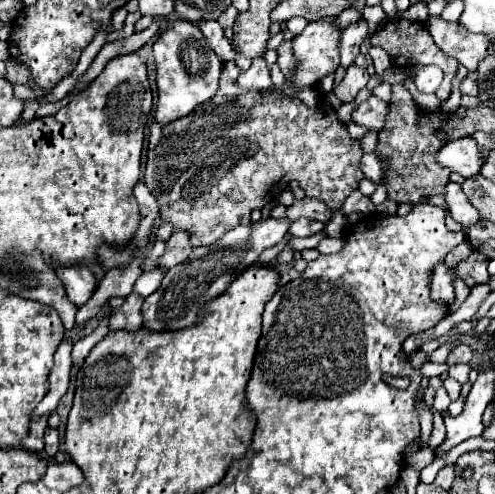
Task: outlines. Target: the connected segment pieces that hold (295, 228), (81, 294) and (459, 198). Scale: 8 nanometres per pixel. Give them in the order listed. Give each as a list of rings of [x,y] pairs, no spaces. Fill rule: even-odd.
[[[297,219],[297,221],[293,221],[291,223],[291,229],[289,229],[289,233],[293,233],[295,237],[309,237],[309,235],[315,235],[315,233],[319,233],[319,231],[323,231],[323,223],[319,223],[319,221],[311,221],[311,219]]]
[[[69,265],[69,269],[55,269],[57,277],[63,281],[69,299],[81,307],[95,291],[95,275],[87,265]]]
[[[449,183],[447,187],[447,193],[445,193],[445,199],[447,199],[447,207],[451,211],[451,215],[455,217],[455,221],[459,221],[463,227],[471,227],[477,223],[479,213],[477,209],[471,205],[471,201],[465,197],[463,189],[459,183]]]

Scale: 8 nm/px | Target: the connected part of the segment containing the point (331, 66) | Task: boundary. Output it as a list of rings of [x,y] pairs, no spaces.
[[[325,17],[325,21],[311,21],[301,35],[295,37],[293,49],[299,59],[297,75],[293,79],[293,85],[299,89],[305,87],[315,87],[323,75],[335,71],[339,67],[339,37],[341,37],[341,27],[337,25],[337,17]]]

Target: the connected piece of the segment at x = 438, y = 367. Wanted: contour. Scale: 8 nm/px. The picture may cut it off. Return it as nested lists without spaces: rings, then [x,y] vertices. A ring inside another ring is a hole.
[[[425,363],[421,367],[421,375],[423,377],[435,377],[435,375],[445,375],[449,369],[447,363]]]

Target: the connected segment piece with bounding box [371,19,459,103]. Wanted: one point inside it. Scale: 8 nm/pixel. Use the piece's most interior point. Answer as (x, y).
(405, 41)

